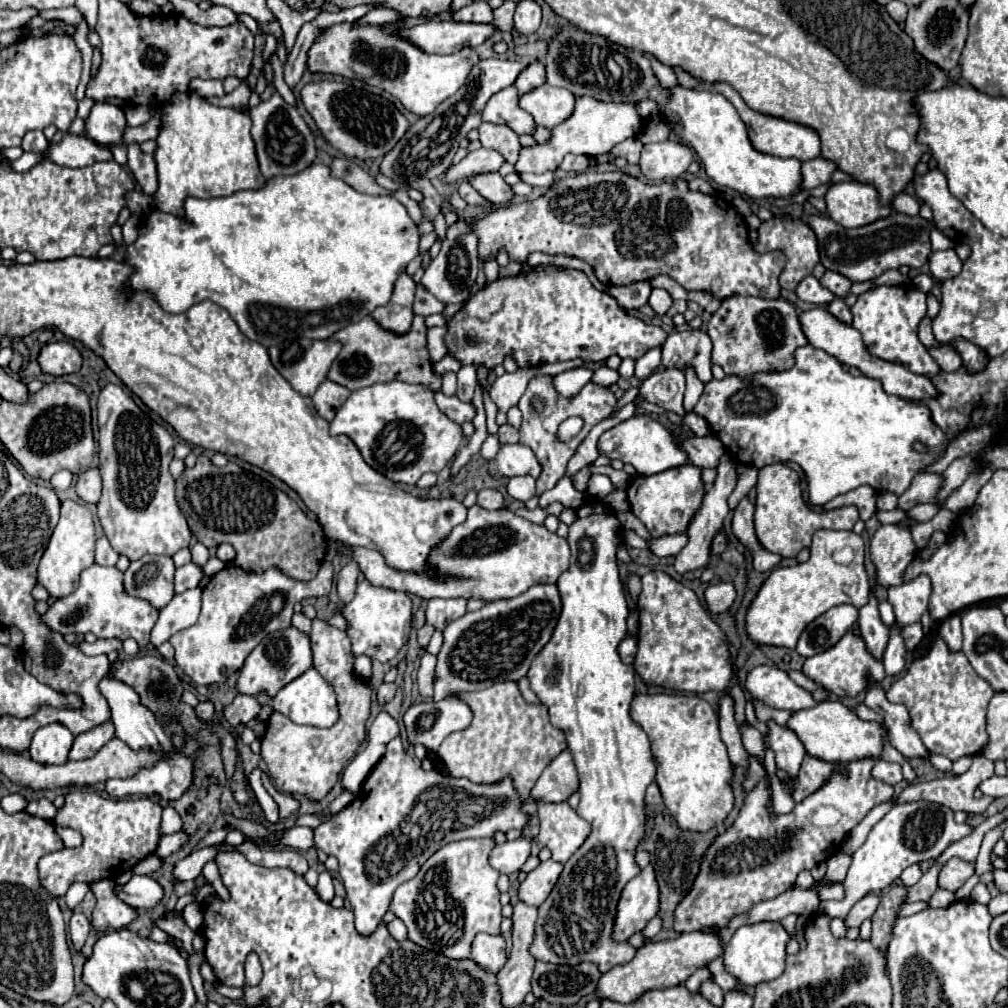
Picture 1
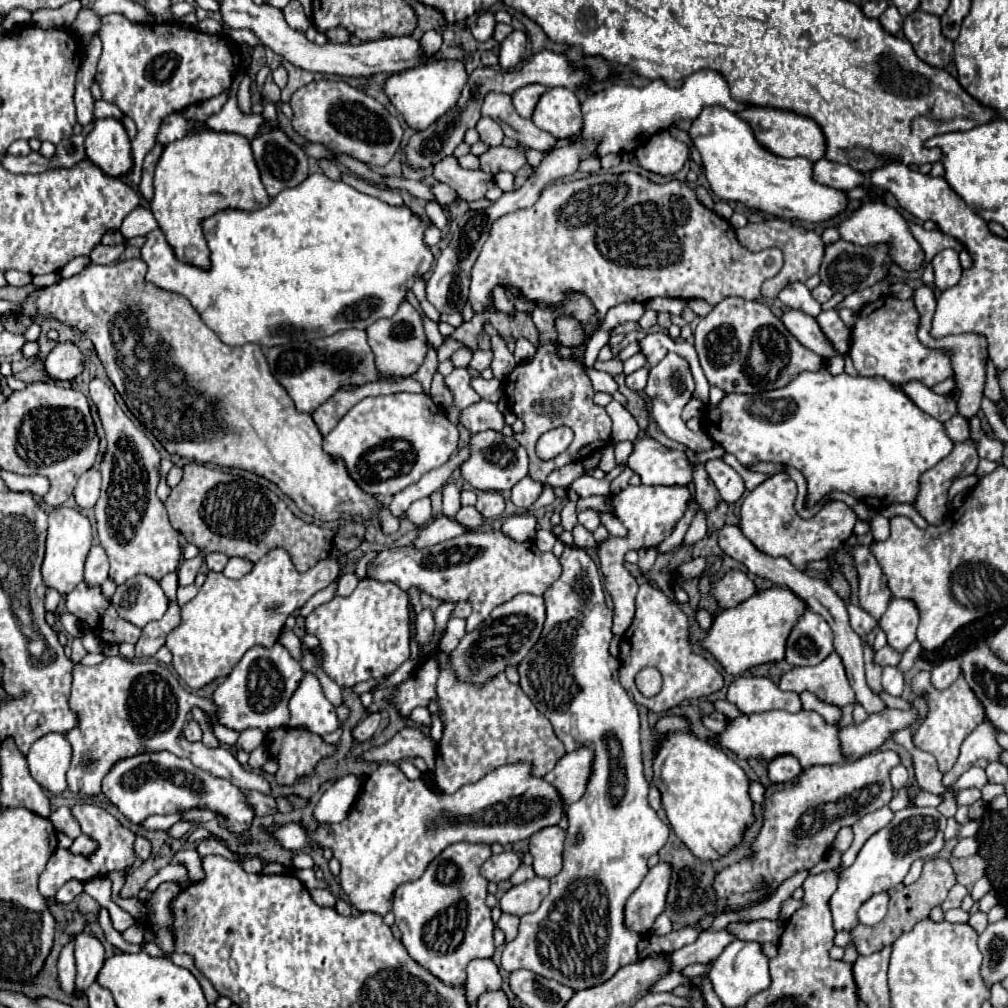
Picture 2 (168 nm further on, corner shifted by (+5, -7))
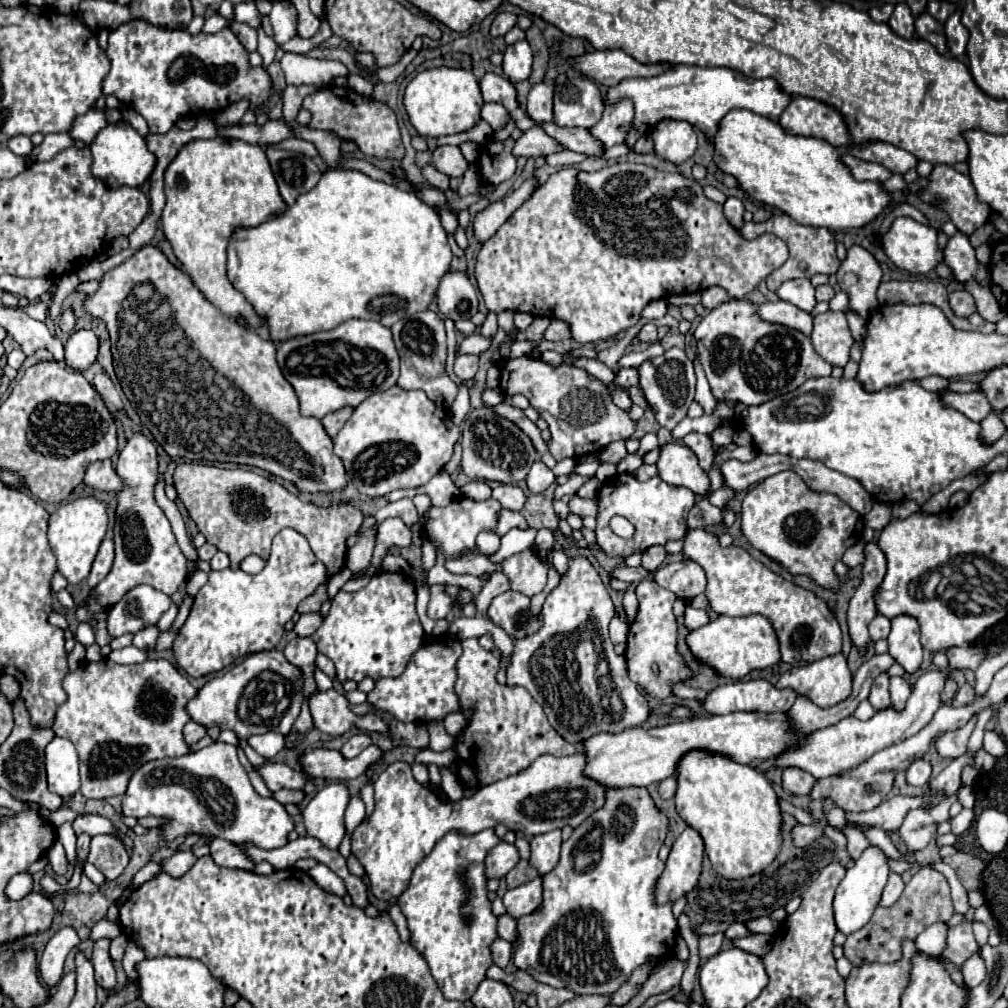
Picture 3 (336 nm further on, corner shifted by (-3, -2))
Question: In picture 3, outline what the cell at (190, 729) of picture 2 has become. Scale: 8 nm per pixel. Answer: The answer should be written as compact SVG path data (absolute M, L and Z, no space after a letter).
M188 722L184 726L182 734L184 734L184 742L190 746L190 744L196 744L200 738L206 736L206 728L200 726L200 724L196 724L196 722Z

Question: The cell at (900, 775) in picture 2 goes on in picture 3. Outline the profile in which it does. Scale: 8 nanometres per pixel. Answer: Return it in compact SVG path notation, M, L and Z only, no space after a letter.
M916 760L908 768L906 778L908 778L908 784L912 786L926 786L930 780L930 774L932 774L932 764L928 760Z

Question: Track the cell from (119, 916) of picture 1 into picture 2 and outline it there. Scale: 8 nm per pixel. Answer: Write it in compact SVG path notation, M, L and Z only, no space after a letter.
M82 931L76 937L74 955L76 955L76 991L84 993L96 981L96 975L104 963L104 945L94 933Z

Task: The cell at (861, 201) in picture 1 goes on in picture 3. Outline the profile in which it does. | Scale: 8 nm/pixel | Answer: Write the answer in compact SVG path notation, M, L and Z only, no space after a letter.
M908 216L896 218L888 234L880 238L880 244L898 268L912 274L926 274L944 258L938 246L938 230Z

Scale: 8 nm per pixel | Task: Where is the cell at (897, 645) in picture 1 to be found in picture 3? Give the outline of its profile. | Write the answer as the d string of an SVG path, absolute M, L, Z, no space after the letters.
M890 678L890 696L892 696L892 708L894 710L904 710L906 700L910 696L910 686L904 678Z

